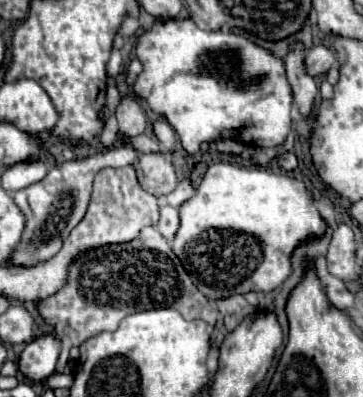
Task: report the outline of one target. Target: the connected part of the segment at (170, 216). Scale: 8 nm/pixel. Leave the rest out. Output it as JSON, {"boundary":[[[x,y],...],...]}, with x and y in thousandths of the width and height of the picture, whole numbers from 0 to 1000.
{"boundary":[[[444,514],[444,549],[427,574],[460,599],[460,610],[477,610],[488,579],[493,579],[493,529],[477,519]]]}

